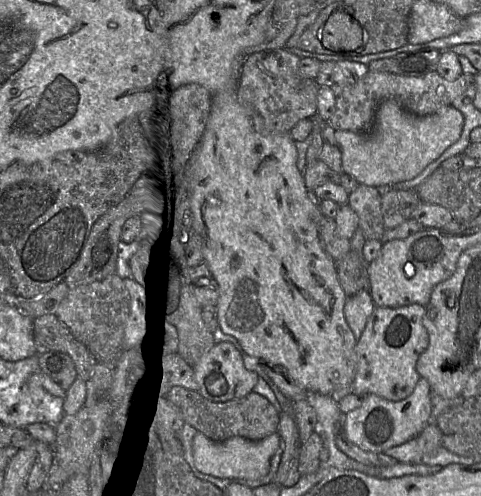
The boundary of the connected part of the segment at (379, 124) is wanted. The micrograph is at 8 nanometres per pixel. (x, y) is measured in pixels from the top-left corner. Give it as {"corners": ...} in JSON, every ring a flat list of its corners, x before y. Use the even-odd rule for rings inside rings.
{"corners":[[388,99,377,108,370,131,337,130,334,134,341,150,344,173,354,177,359,184,379,187,418,176,459,140,463,127,464,116,453,106,445,106,431,115,419,116,404,109,397,101]]}

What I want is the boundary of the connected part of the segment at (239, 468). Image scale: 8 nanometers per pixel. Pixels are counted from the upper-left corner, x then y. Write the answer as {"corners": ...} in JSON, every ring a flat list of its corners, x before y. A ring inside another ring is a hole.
{"corners":[[197,431,192,441,194,463,200,472,217,478,260,479,268,474,280,440,279,433,275,432,262,440,233,436,225,441,213,441]]}

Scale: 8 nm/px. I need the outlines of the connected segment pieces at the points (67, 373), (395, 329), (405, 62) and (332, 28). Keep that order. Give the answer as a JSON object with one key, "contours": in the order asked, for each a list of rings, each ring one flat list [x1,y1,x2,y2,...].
{"contours":[[[49,351,39,356,40,370,49,376,65,392,77,378,71,358,62,352]],[[420,304,375,307,355,346,357,366,351,392,376,394,390,401,402,400,413,392,420,379,416,362,429,344,429,335,423,325,425,313,426,308]],[[424,49,417,52,402,52,390,58,370,62,369,71,388,72,400,76,420,77,437,71,442,51]],[[338,9,326,21,321,42,325,48,345,55,345,51,355,51,362,45,363,28,353,15]]]}

